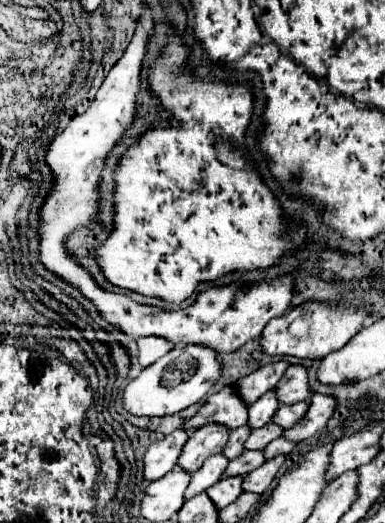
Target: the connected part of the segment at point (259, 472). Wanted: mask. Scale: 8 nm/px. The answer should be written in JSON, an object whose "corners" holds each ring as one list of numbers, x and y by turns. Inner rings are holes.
{"corners":[[278,455,278,457,270,459,270,461,266,461,262,467,258,467,254,473,246,475,244,481,242,481,242,491,264,493,264,491,270,487,270,483,272,483,274,475,278,473,278,469,282,467,284,459,286,459,284,455]]}

